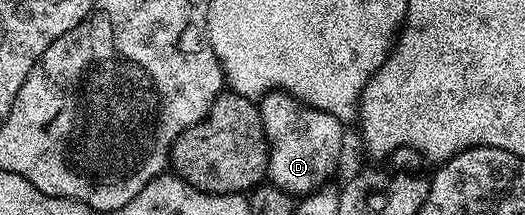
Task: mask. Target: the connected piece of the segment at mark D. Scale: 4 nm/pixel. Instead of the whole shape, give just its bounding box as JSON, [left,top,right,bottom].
[258,92,343,198]

